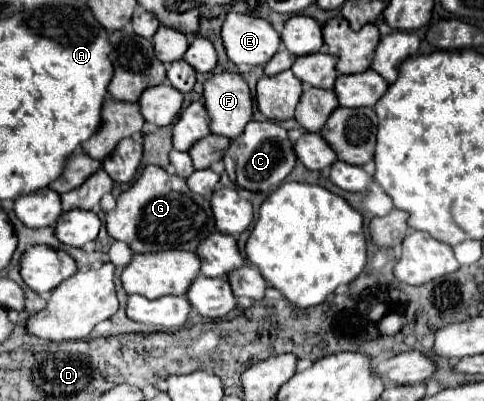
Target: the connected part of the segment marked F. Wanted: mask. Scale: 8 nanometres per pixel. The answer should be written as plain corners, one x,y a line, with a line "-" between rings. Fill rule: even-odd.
216,73
204,83
204,107
210,117
210,133
234,139
252,119
252,95
238,73

